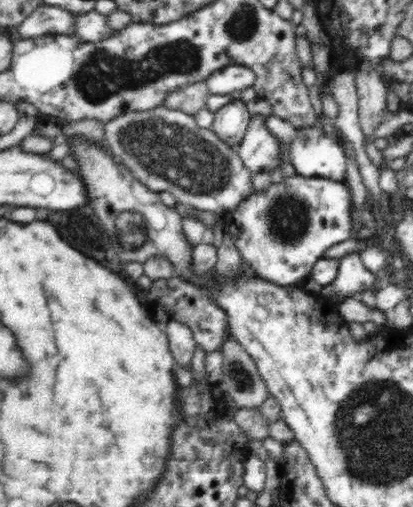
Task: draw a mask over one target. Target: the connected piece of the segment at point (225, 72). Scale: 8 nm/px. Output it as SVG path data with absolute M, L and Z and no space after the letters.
M239 64L218 70L206 83L210 94L224 95L255 87L257 81L258 73L255 70Z

